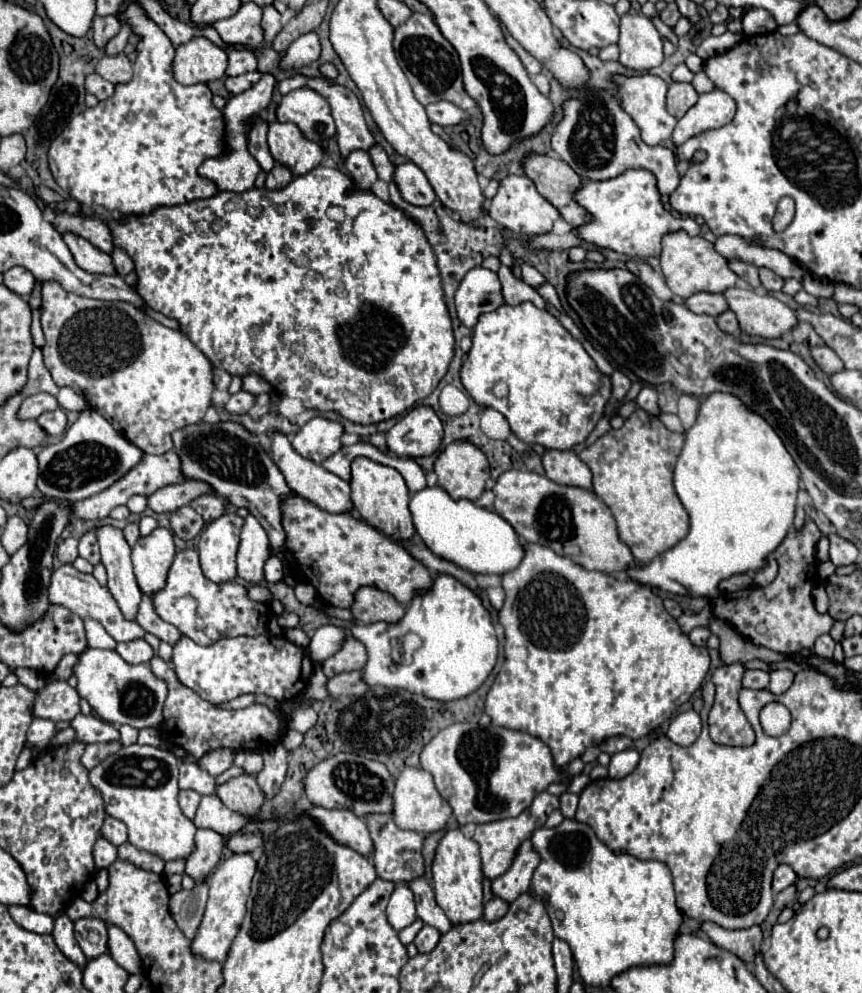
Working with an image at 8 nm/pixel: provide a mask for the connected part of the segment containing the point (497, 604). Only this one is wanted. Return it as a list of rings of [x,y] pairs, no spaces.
[[[497,586],[497,588],[489,588],[489,590],[487,590],[487,596],[489,596],[491,606],[493,606],[495,610],[501,610],[503,600],[505,600],[505,592],[503,592],[503,588],[501,588],[501,586]]]

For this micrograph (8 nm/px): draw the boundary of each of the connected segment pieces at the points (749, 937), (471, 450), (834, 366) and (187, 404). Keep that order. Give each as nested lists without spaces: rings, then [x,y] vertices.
[[[703,922],[699,932],[707,934],[717,946],[737,954],[747,964],[753,964],[755,956],[761,952],[763,934],[759,926],[751,926],[745,930],[725,930],[713,922]]]
[[[455,440],[437,456],[435,474],[439,476],[437,484],[445,488],[453,500],[459,500],[459,498],[477,500],[485,488],[485,482],[489,480],[489,462],[487,462],[487,456],[475,444],[467,440]]]
[[[815,346],[815,348],[811,348],[811,356],[817,362],[817,366],[825,374],[829,374],[829,376],[835,374],[835,372],[841,372],[845,368],[843,362],[841,362],[841,358],[829,346]]]
[[[47,280],[43,282],[43,314],[41,314],[41,326],[43,326],[43,334],[45,334],[45,346],[43,346],[43,356],[45,356],[45,366],[47,370],[51,372],[53,380],[57,386],[69,386],[73,388],[77,394],[83,394],[87,404],[97,410],[103,418],[107,418],[113,428],[123,434],[127,440],[131,440],[135,446],[139,446],[143,452],[147,454],[165,454],[173,448],[173,442],[171,442],[171,432],[187,426],[187,424],[195,424],[195,422],[201,422],[203,420],[203,414],[205,410],[211,406],[211,392],[213,392],[213,366],[211,362],[207,360],[207,356],[179,330],[171,330],[171,328],[165,328],[163,324],[155,322],[153,318],[149,318],[145,312],[141,312],[139,308],[135,308],[133,304],[127,304],[127,302],[99,302],[99,300],[91,300],[91,298],[83,298],[83,296],[77,296],[77,294],[71,294],[71,292],[65,292],[61,288],[59,282],[55,280]]]

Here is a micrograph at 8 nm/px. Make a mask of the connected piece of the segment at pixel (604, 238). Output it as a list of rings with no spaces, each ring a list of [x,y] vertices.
[[[645,168],[627,170],[611,180],[583,180],[583,184],[573,192],[575,202],[579,202],[589,214],[591,220],[579,228],[575,234],[597,248],[609,248],[629,258],[651,258],[661,254],[661,238],[673,230],[685,230],[689,236],[701,234],[695,218],[677,218],[663,208],[661,192],[653,172]]]

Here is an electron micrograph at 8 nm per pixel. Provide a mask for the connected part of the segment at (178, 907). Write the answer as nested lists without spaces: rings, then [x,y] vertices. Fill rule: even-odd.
[[[197,884],[191,892],[181,890],[171,896],[171,916],[187,938],[193,938],[199,930],[207,902],[207,884]]]

